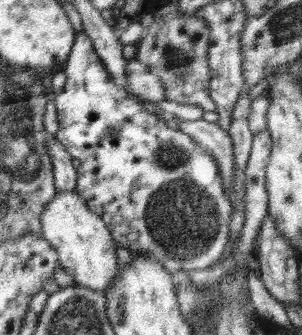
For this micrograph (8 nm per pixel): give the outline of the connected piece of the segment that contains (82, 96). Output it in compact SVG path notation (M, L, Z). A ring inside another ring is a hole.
M84 30L76 36L72 52L61 69L66 74L67 81L62 93L55 98L56 109L58 110L56 111L58 132L55 136L60 144L68 150L68 154L80 160L81 164L77 169L75 189L87 202L88 208L96 213L99 218L103 218L109 233L112 235L112 239L116 241L117 247L124 247L124 249L129 249L132 253L140 252L144 256L154 256L171 274L181 270L187 272L190 269L205 270L217 265L225 257L229 249L227 246L230 241L228 222L230 222L230 214L232 214L232 205L225 196L216 158L212 158L210 154L206 153L188 134L179 131L175 126L168 127L166 122L162 122L154 115L147 113L140 103L132 100L124 90L116 86L99 59L99 55L95 51L94 42L88 38L88 34Z

